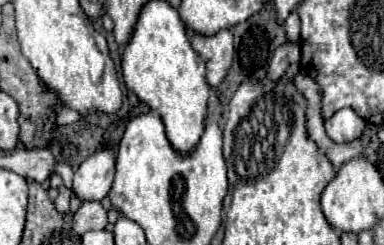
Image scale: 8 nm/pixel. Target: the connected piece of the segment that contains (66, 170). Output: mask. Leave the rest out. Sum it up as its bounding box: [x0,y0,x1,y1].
[52,160,74,188]

